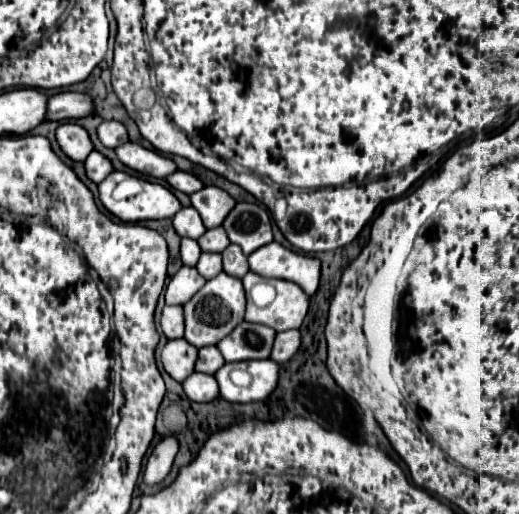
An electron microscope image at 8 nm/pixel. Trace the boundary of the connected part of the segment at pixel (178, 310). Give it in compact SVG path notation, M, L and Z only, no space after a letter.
M166 306L162 310L162 332L168 340L172 338L184 338L184 314L182 306Z

